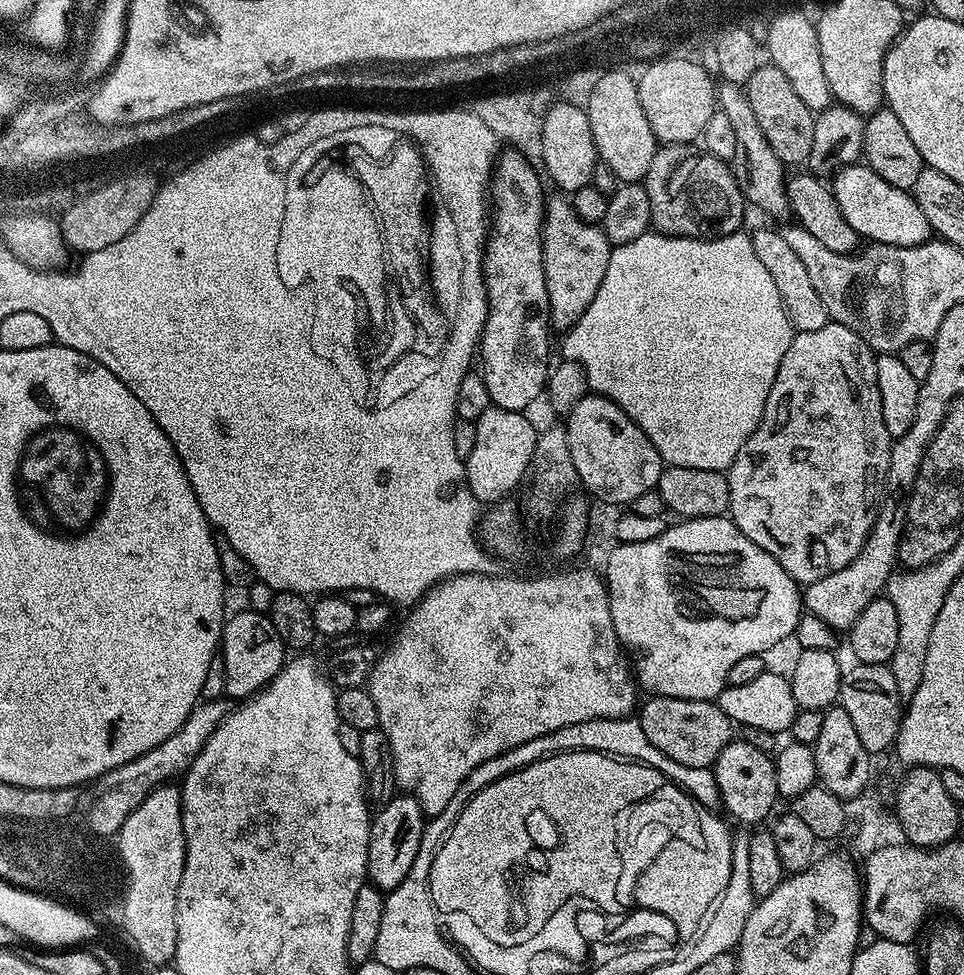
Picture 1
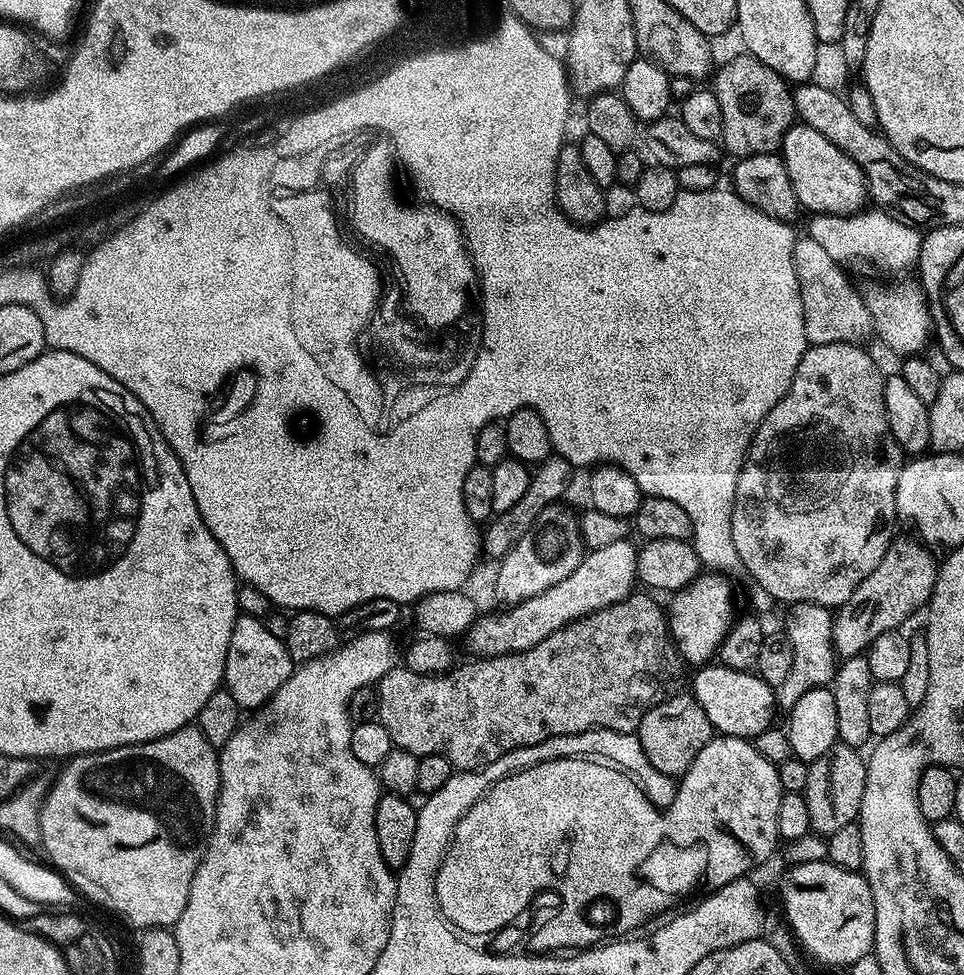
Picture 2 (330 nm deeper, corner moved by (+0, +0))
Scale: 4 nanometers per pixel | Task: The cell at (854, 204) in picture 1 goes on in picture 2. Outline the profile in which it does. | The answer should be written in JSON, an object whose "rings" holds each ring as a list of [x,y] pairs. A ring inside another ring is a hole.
{"rings":[[[802,123],[793,124],[784,136],[782,155],[786,174],[790,174],[790,186],[798,198],[801,209],[812,214],[830,214],[831,216],[848,216],[859,212],[869,199],[868,181],[862,170],[834,142],[822,138],[818,130]]]}

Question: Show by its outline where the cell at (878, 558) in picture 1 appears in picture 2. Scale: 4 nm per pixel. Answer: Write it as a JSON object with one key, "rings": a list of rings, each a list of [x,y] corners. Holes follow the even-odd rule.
{"rings":[[[802,601],[787,609],[788,617],[782,625],[783,631],[790,638],[790,646],[794,646],[794,666],[790,666],[790,674],[775,688],[777,709],[787,710],[806,694],[806,690],[823,688],[831,685],[832,676],[838,667],[838,657],[832,646],[833,613],[820,604]]]}

